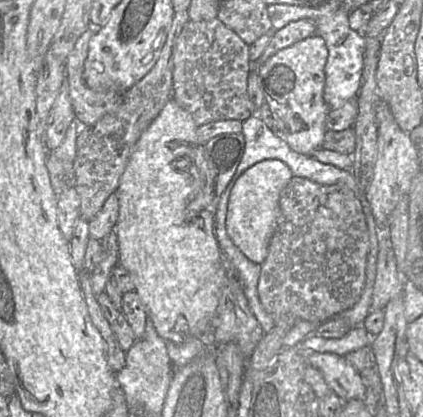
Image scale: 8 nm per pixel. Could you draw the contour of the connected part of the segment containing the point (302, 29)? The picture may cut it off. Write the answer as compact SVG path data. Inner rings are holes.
M300 19L293 21L282 29L274 31L269 45L267 46L261 57L257 61L252 62L252 70L257 70L259 73L259 68L261 67L261 65L263 65L278 51L310 36L313 36L316 34L316 32L316 23L311 19Z

